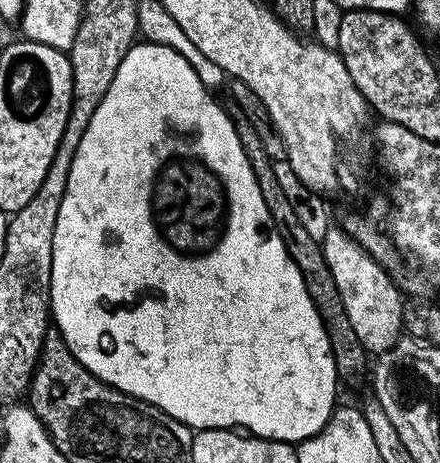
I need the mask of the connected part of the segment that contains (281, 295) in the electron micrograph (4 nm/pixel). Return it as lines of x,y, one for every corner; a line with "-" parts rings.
137,42
128,50
122,65
118,65
118,73
114,73
114,81
110,81
110,89
106,89
106,97
102,97
102,105
94,109
94,117
90,117
90,125
86,125
86,133
82,133
82,145
78,145
78,153
74,153
74,165
70,165
70,181
66,181
66,193
62,197
62,206
58,208
58,221
54,225
54,245
52,246
52,276
50,277
50,315
54,320
55,330
59,331
61,339
74,353
74,357
83,367
90,369
94,377
98,377
104,383
109,383
114,389
118,389
127,395
133,395
135,399
146,401
158,409
162,409
170,417
174,417
180,423
193,429
207,429
210,427
222,427
225,429
243,429
261,439
280,439
283,443
299,445
304,439
314,437
326,425
326,421
332,415
337,406
336,366
330,349
330,341
326,337
326,329
322,325
322,317
318,317
318,309
314,309
314,301
310,301
310,293
306,293
306,281
302,281
302,273
298,273
298,265
286,253
282,237
272,228
270,209
266,209
266,201
262,197
262,189
258,185
258,177
254,177
254,169
242,149
242,141
236,132
233,116
227,115
220,108
220,103
204,88
201,72
195,71
190,65
188,56
178,53
161,43

